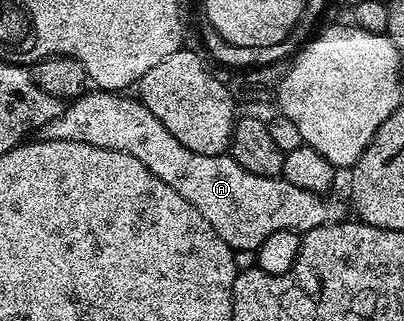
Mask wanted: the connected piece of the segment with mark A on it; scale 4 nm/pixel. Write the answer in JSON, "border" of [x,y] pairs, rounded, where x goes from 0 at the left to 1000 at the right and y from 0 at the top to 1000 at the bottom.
{"border":[[[215,280],[191,312],[171,315],[151,355],[109,389],[99,424],[106,436],[218,442],[218,455],[327,480],[327,492],[356,505],[386,555],[416,567],[446,617],[465,617],[465,629],[505,667],[515,704],[554,741],[567,773],[592,788],[626,788],[649,763],[653,741],[663,741],[663,729],[683,729],[683,717],[745,729],[782,704],[834,698],[851,673],[844,642],[827,623],[804,623],[812,620],[804,607],[745,589],[700,555],[624,542],[567,480],[485,480],[465,467],[465,455],[446,455],[446,442],[406,405],[406,380],[396,380],[366,330],[322,293]]]}

